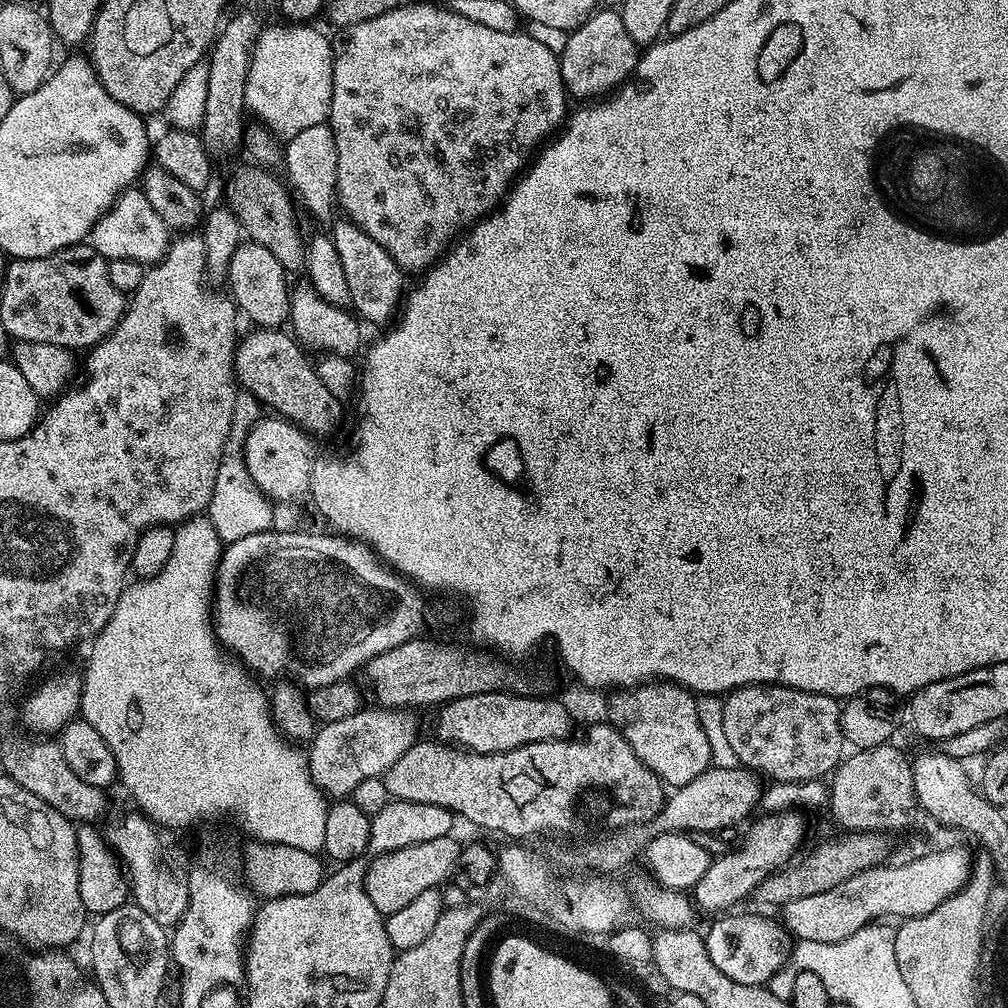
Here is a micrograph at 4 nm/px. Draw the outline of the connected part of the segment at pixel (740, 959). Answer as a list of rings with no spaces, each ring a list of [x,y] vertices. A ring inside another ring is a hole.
[[[724,914],[709,926],[704,936],[704,945],[710,956],[710,962],[726,974],[726,978],[734,978],[734,982],[742,982],[746,986],[767,985],[768,980],[780,967],[786,963],[790,955],[790,936],[783,927],[768,924],[764,916],[732,916],[736,914]]]

